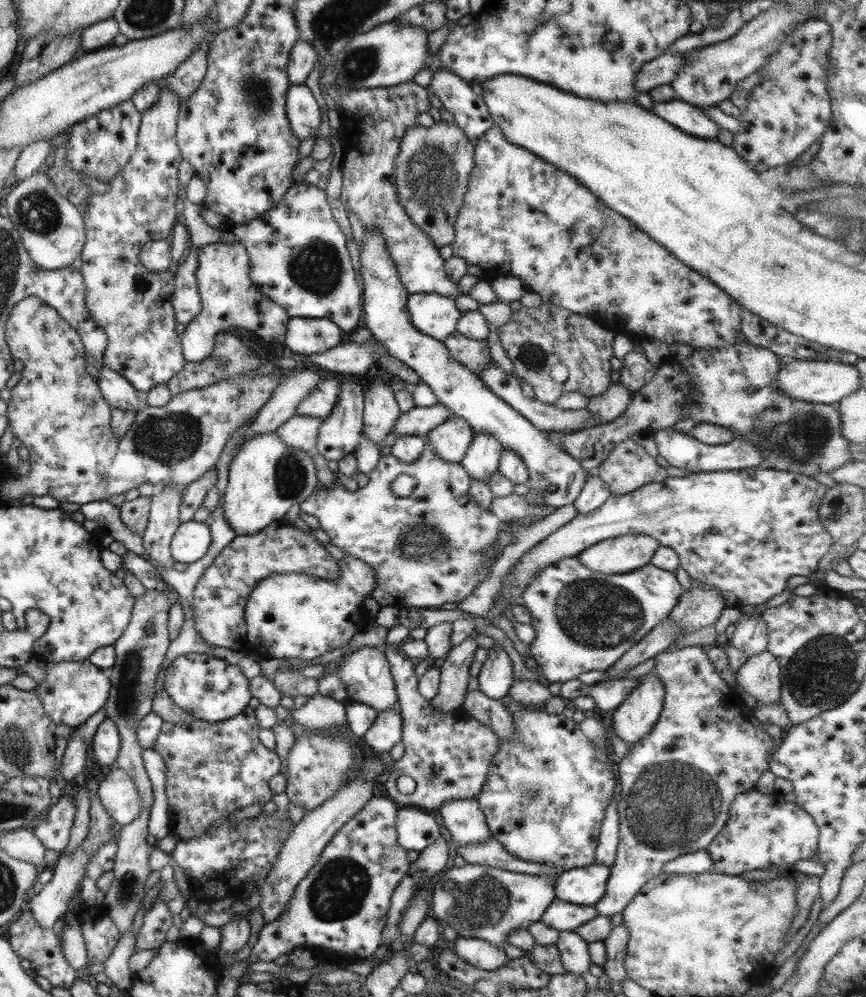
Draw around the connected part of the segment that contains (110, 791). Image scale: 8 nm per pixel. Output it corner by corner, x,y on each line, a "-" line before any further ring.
110,770
99,783
97,794
105,813
121,827
130,824
139,815
138,790
125,771

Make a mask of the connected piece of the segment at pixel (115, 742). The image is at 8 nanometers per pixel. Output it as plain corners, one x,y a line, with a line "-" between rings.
105,719
99,724
91,739
90,756
98,766
112,765
119,753
119,733
111,720

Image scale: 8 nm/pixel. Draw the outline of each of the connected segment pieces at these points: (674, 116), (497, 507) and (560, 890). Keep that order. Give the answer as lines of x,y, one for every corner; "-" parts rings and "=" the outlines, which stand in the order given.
679,98
667,102
653,102
650,110
677,130
697,138
714,139
721,130
699,107
689,105
=
515,493
494,498
491,501
489,510
502,522
515,522
526,516
547,516
551,514
555,508
553,506
540,507
530,505
521,495
=
595,862
561,871
554,882
555,896
569,904
594,906
604,895
608,876
608,866

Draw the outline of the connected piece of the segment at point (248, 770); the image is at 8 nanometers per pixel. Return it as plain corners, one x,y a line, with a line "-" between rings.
249,707
235,717
215,723
194,719
189,724
163,723
149,750
159,754
168,770
164,786
167,822
169,832
177,840
198,837
233,811
271,800
269,780
281,773
283,762
274,751
260,744
259,730
254,710

